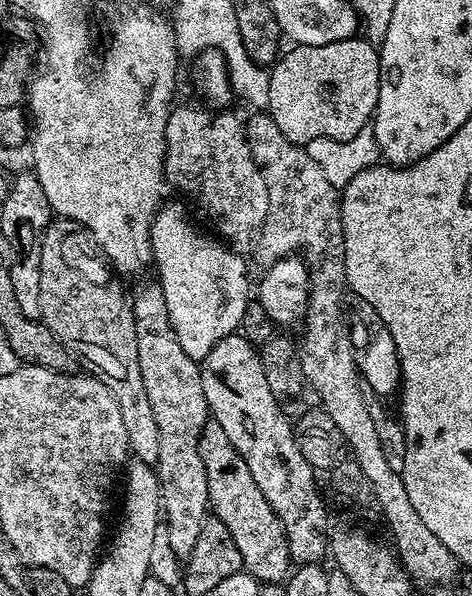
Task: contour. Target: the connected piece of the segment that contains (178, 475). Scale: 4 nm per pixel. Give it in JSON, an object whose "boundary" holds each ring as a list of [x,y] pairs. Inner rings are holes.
{"boundary":[[[158,280],[143,281],[132,292],[129,297],[131,306],[131,314],[135,316],[135,338],[137,339],[137,367],[141,367],[141,383],[145,383],[145,395],[149,395],[149,407],[153,407],[153,420],[157,422],[157,432],[161,438],[160,454],[157,457],[157,463],[153,466],[155,473],[159,477],[159,500],[161,502],[162,512],[165,514],[165,522],[167,525],[167,534],[169,535],[170,546],[179,559],[186,559],[193,551],[193,546],[197,544],[197,535],[201,535],[201,523],[209,515],[209,479],[205,475],[205,463],[201,463],[201,431],[206,427],[209,420],[209,410],[207,400],[205,399],[205,391],[201,387],[201,371],[199,370],[200,362],[194,361],[189,355],[185,355],[185,351],[181,351],[181,343],[177,343],[177,335],[171,326],[169,319],[169,307],[165,307],[165,295],[161,291]]]}

